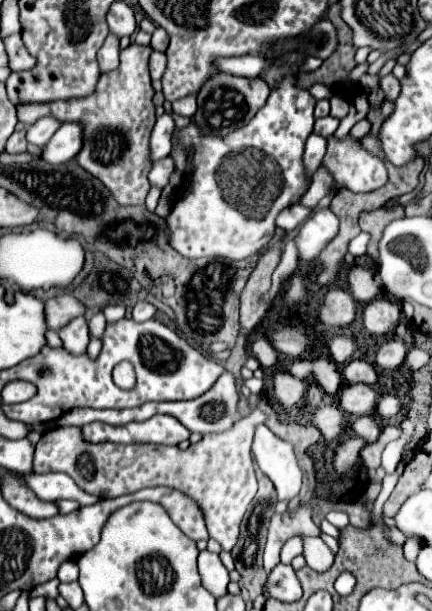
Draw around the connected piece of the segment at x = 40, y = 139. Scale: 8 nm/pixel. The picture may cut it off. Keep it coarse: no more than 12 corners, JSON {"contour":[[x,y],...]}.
{"contour":[[52,116],[40,118],[26,130],[30,144],[42,146],[62,124]]}

